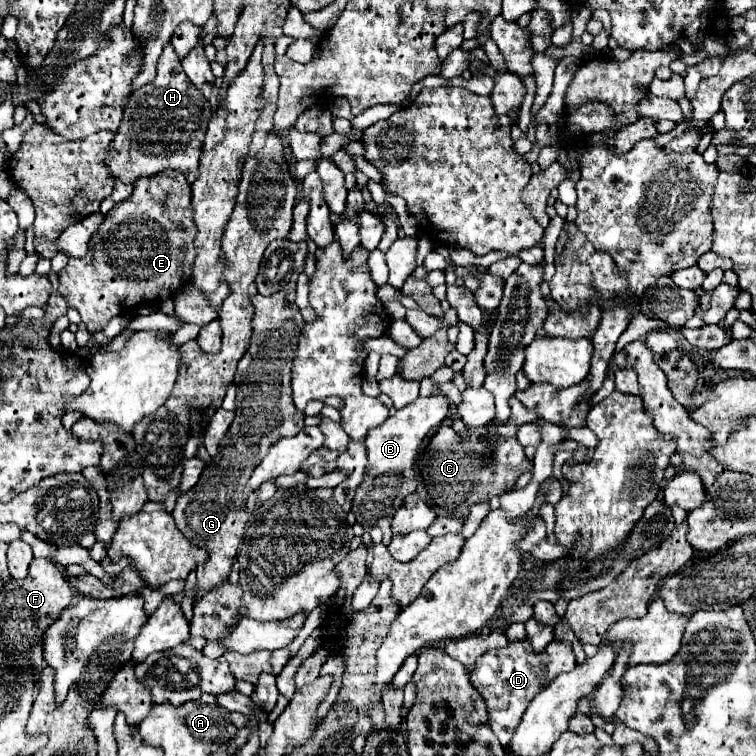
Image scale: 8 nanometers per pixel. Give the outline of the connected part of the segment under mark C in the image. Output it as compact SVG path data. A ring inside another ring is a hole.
M515 396L511 398L511 416L507 418L507 424L499 424L495 428L495 448L491 448L491 466L493 470L481 470L477 468L477 458L483 456L483 432L487 428L467 428L463 432L455 432L451 426L441 426L427 444L423 444L421 454L419 454L419 476L427 488L427 494L431 502L441 510L443 516L453 516L453 518L467 518L469 508L487 502L493 496L499 496L507 490L511 490L517 482L517 478L533 468L533 462L525 456L523 446L517 442L517 430L527 424L537 420L535 412L525 408Z

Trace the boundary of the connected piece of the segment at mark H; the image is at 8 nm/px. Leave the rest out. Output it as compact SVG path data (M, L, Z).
M167 44L163 56L159 56L157 78L129 96L121 126L109 150L111 174L123 184L135 184L139 178L149 178L165 170L179 170L193 184L199 176L199 156L209 116L209 100L191 84L181 68L179 56L173 46Z

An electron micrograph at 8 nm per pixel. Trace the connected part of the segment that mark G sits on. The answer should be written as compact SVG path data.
M289 282L281 292L271 296L255 294L251 296L255 308L253 314L253 338L245 356L239 360L235 372L237 386L237 410L227 436L219 444L217 456L201 472L199 482L189 492L179 494L173 518L179 530L195 544L209 552L206 563L198 566L197 598L207 592L207 588L219 586L231 572L233 558L239 550L245 524L249 520L249 510L243 504L243 488L255 470L255 466L265 458L267 450L283 436L295 436L303 428L303 414L295 408L291 398L291 364L295 358L297 340L305 320L295 304L295 282Z

